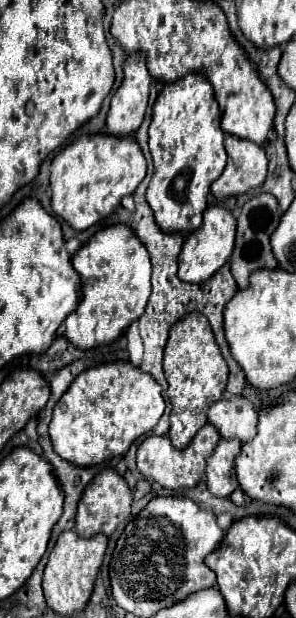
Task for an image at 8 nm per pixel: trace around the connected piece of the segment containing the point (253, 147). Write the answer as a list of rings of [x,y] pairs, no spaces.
[[[235,135],[225,137],[225,149],[229,155],[223,175],[213,181],[211,193],[217,199],[241,195],[253,187],[259,187],[267,175],[267,157],[261,145]]]

